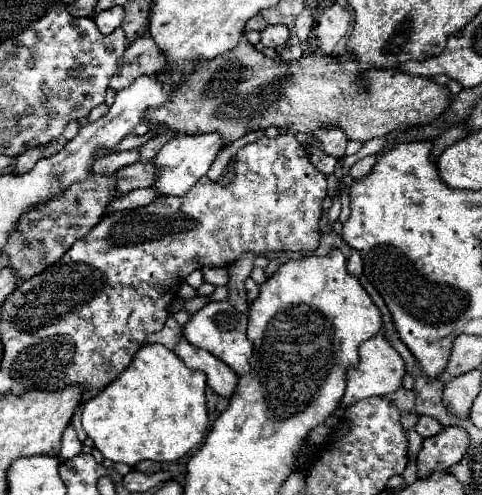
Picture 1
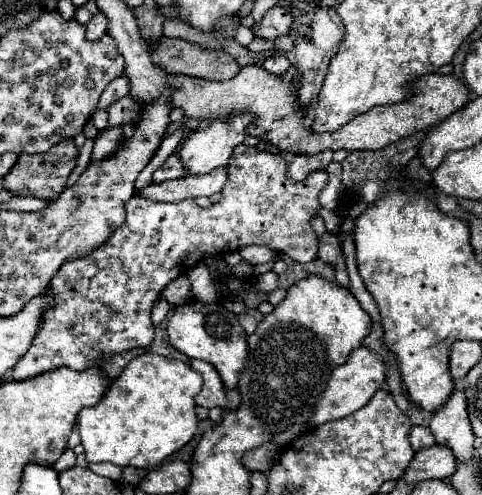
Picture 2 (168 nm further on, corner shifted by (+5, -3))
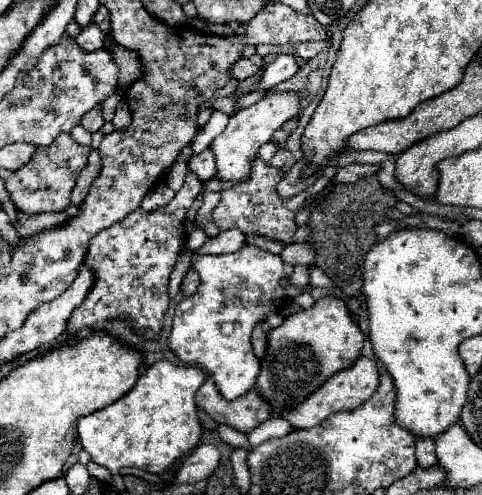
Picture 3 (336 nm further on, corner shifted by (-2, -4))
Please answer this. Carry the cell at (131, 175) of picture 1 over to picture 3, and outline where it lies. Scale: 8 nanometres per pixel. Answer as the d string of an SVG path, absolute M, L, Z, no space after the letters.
M206 149L200 155L192 155L188 167L200 177L200 181L212 179L216 175L216 159L212 157L212 149Z

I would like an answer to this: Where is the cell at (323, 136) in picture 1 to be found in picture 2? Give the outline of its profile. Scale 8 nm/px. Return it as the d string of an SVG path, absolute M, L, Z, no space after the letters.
M325 150L325 152L319 152L319 154L311 154L311 156L297 154L293 158L293 162L289 164L287 176L293 178L293 180L303 180L309 172L325 168L331 160L333 160L333 150Z

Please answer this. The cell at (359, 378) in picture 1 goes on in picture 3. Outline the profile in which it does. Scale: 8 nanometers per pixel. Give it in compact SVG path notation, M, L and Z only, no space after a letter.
M360 357L350 369L344 369L344 371L332 375L328 381L324 381L324 385L316 393L310 393L300 405L296 405L296 409L288 409L288 413L280 413L280 417L286 419L294 429L316 427L332 413L338 413L342 409L356 409L358 405L362 405L376 391L378 377L380 375L378 375L376 363L366 357Z

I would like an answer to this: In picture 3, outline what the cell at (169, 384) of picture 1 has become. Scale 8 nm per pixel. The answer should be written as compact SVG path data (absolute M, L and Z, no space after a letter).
M166 359L146 367L136 385L112 405L78 419L78 439L92 461L118 475L124 467L164 473L200 441L200 421L194 395L204 383L200 367L182 367Z

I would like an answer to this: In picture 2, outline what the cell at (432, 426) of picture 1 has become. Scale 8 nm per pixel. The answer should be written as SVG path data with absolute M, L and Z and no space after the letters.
M413 426L411 434L409 434L409 440L411 440L413 450L421 450L425 446L433 446L435 444L433 432L429 432L427 426Z

